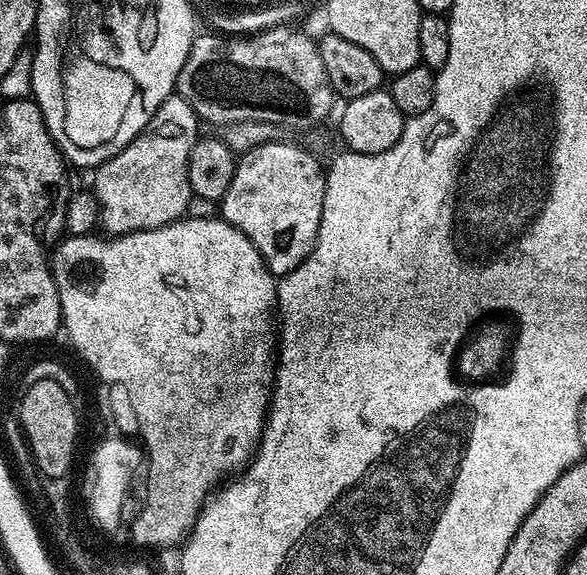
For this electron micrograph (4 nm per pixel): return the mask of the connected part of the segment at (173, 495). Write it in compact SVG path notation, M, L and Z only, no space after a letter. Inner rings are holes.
M182 218L173 224L159 226L155 230L129 232L125 236L110 235L108 238L101 234L66 235L52 249L51 267L61 303L63 332L69 335L74 350L93 367L94 374L106 380L102 380L106 385L118 388L125 384L125 388L133 392L133 404L137 404L137 416L141 416L141 424L145 424L145 436L149 436L149 447L153 453L152 492L149 496L149 508L146 508L145 516L142 516L137 524L137 542L144 541L146 546L148 543L184 541L193 531L197 519L201 516L201 509L214 495L218 485L228 481L234 474L240 473L257 451L275 387L275 309L278 277L270 272L251 238L247 238L247 234L243 234L235 226L220 218L210 220Z

